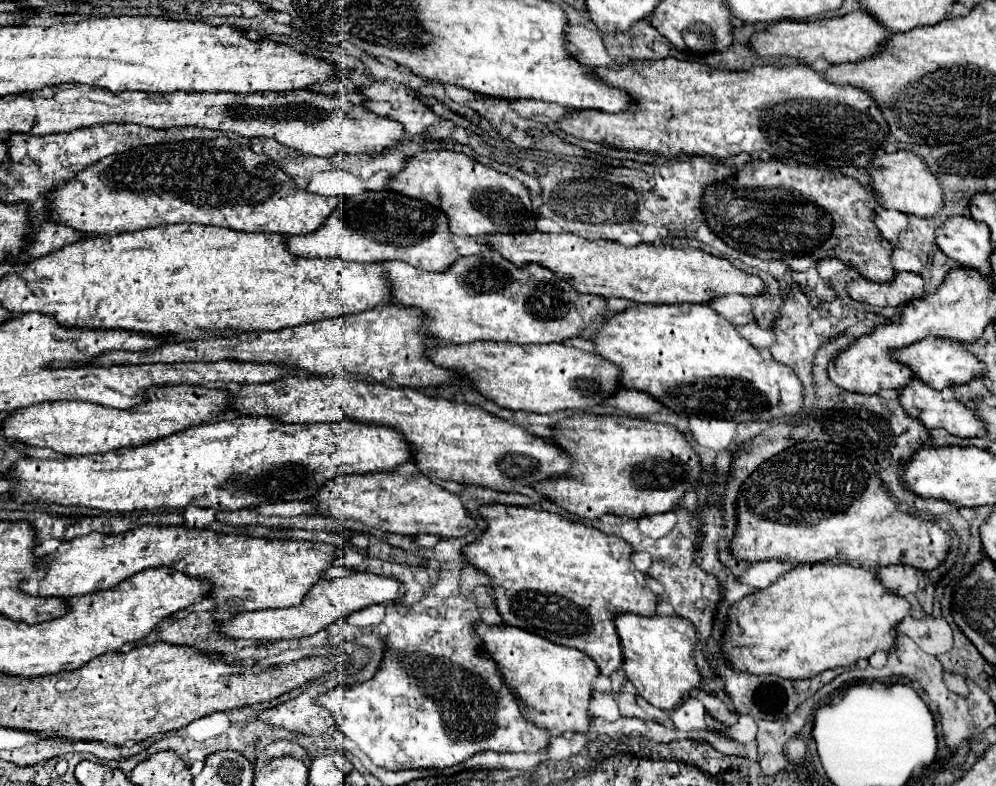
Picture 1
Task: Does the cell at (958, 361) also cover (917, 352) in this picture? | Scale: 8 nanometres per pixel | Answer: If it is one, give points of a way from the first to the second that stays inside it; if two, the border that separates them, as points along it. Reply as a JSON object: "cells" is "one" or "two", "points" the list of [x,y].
{"cells":"one","points":[[954,362]]}

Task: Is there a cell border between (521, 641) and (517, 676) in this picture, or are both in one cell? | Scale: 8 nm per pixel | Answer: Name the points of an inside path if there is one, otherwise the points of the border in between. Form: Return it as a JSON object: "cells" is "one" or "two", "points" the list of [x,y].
{"cells":"one","points":[[531,660]]}

